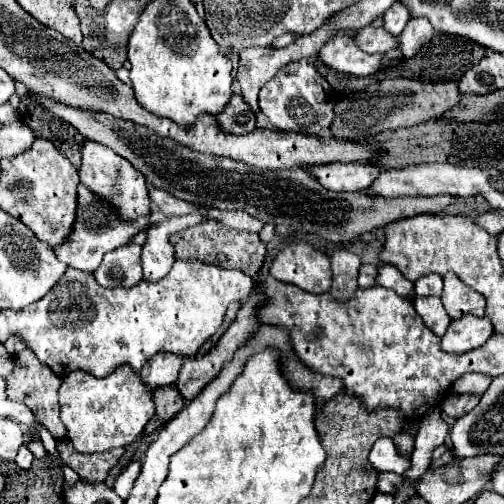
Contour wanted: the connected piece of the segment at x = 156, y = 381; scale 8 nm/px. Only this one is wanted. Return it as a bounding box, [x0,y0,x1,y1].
[140,353,184,391]

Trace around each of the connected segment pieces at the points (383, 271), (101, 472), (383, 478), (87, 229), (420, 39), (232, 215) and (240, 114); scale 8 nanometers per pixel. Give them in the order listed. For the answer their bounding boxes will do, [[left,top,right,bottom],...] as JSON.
[[376,265,414,299],[56,439,124,483],[378,473,404,495],[56,185,150,273],[400,17,434,57],[202,209,264,233],[216,93,256,135]]

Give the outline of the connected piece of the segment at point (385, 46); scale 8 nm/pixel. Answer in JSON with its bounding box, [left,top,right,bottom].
[356,25,398,53]

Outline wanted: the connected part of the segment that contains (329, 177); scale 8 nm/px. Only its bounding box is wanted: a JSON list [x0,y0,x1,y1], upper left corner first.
[308,163,380,191]

